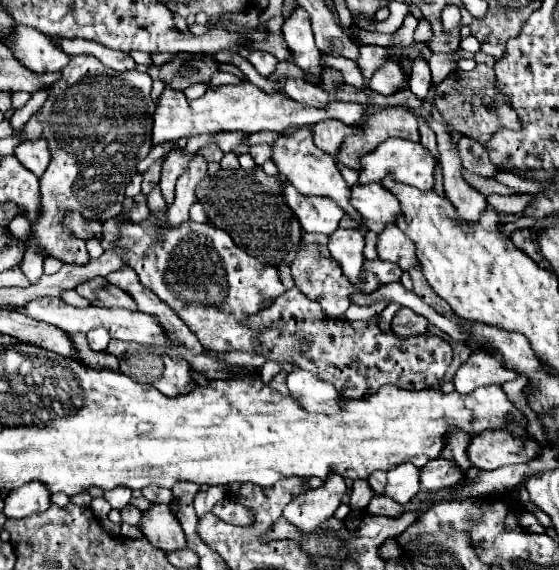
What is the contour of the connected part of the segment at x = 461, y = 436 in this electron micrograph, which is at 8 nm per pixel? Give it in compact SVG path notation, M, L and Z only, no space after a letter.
M454 430L454 432L446 438L446 446L444 446L446 450L442 450L442 458L452 460L456 466L462 468L462 472L472 466L472 462L466 458L468 440L470 440L468 434L464 434L462 430Z

